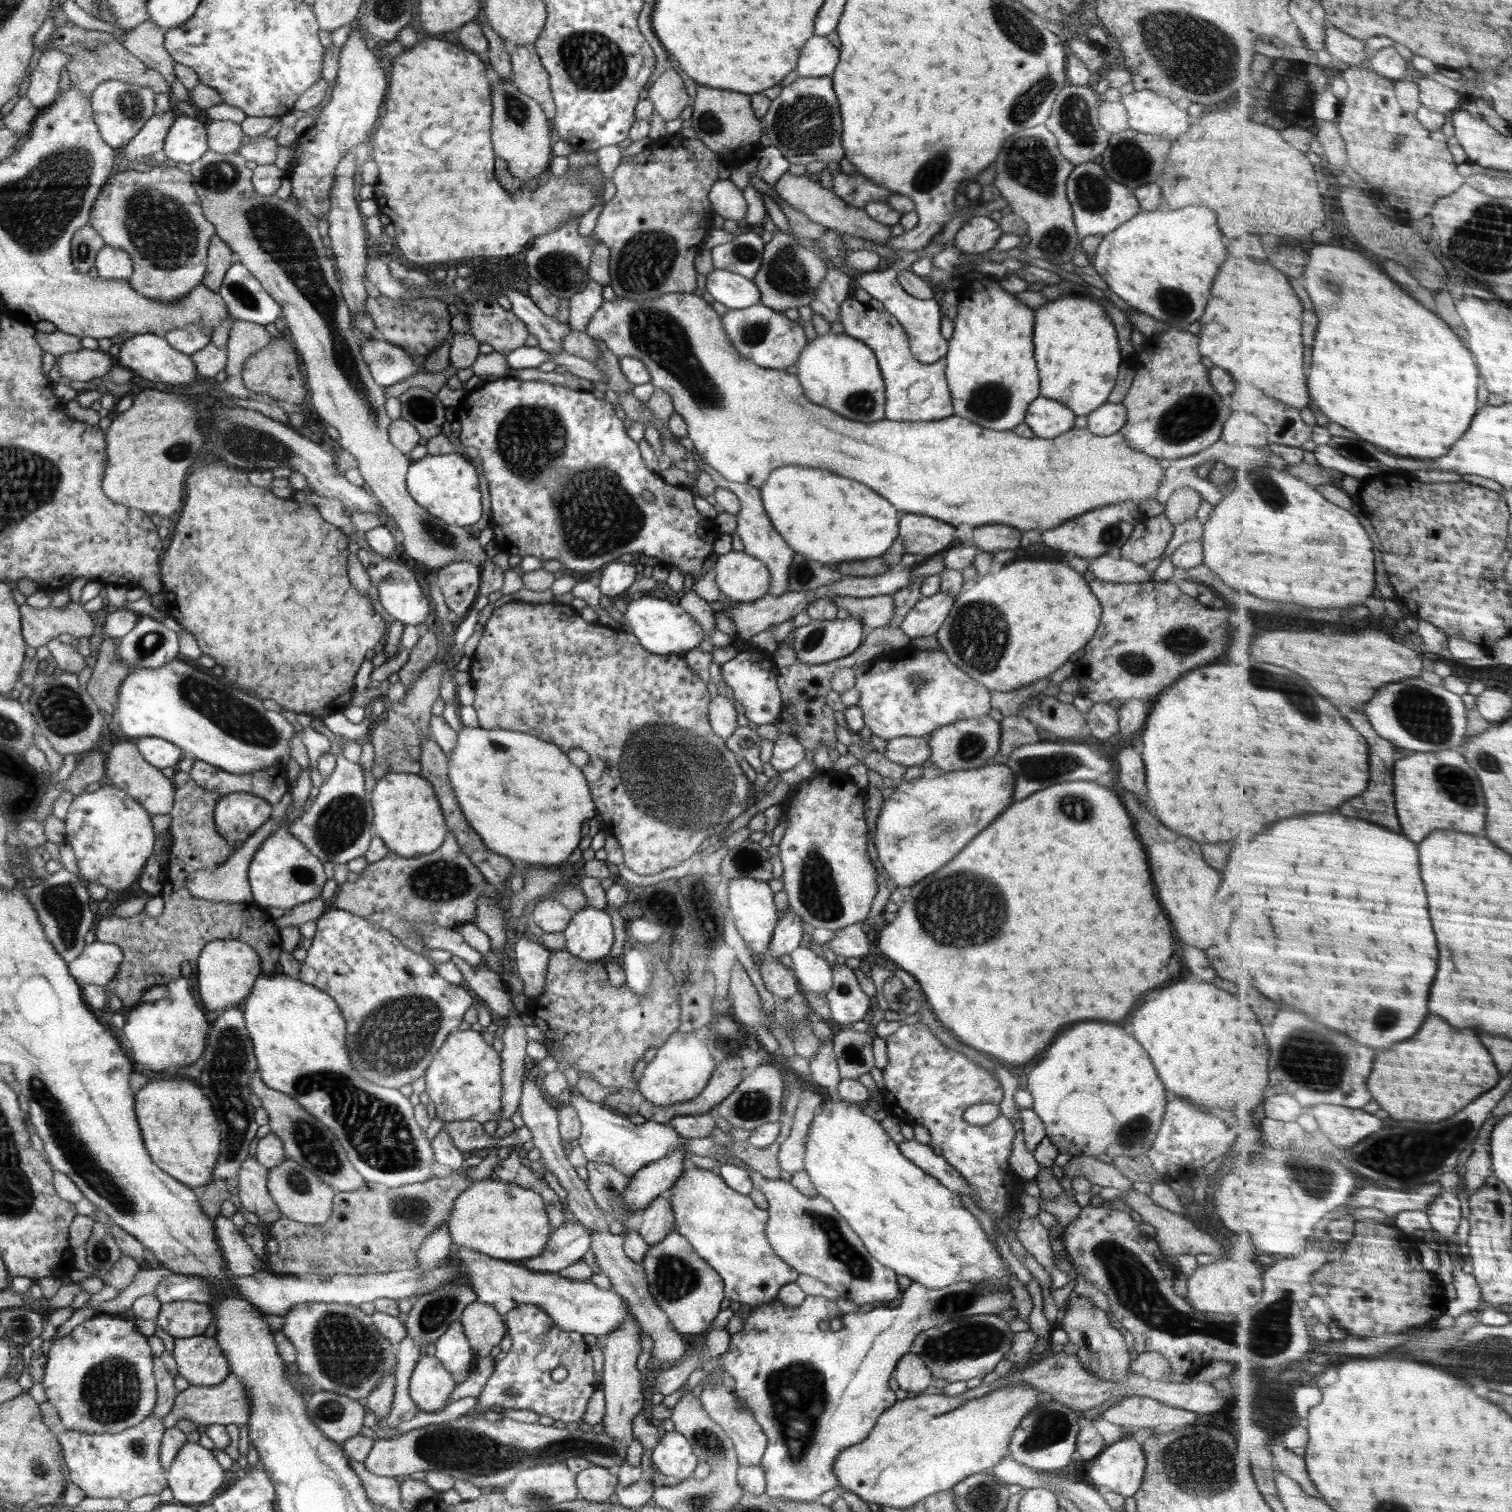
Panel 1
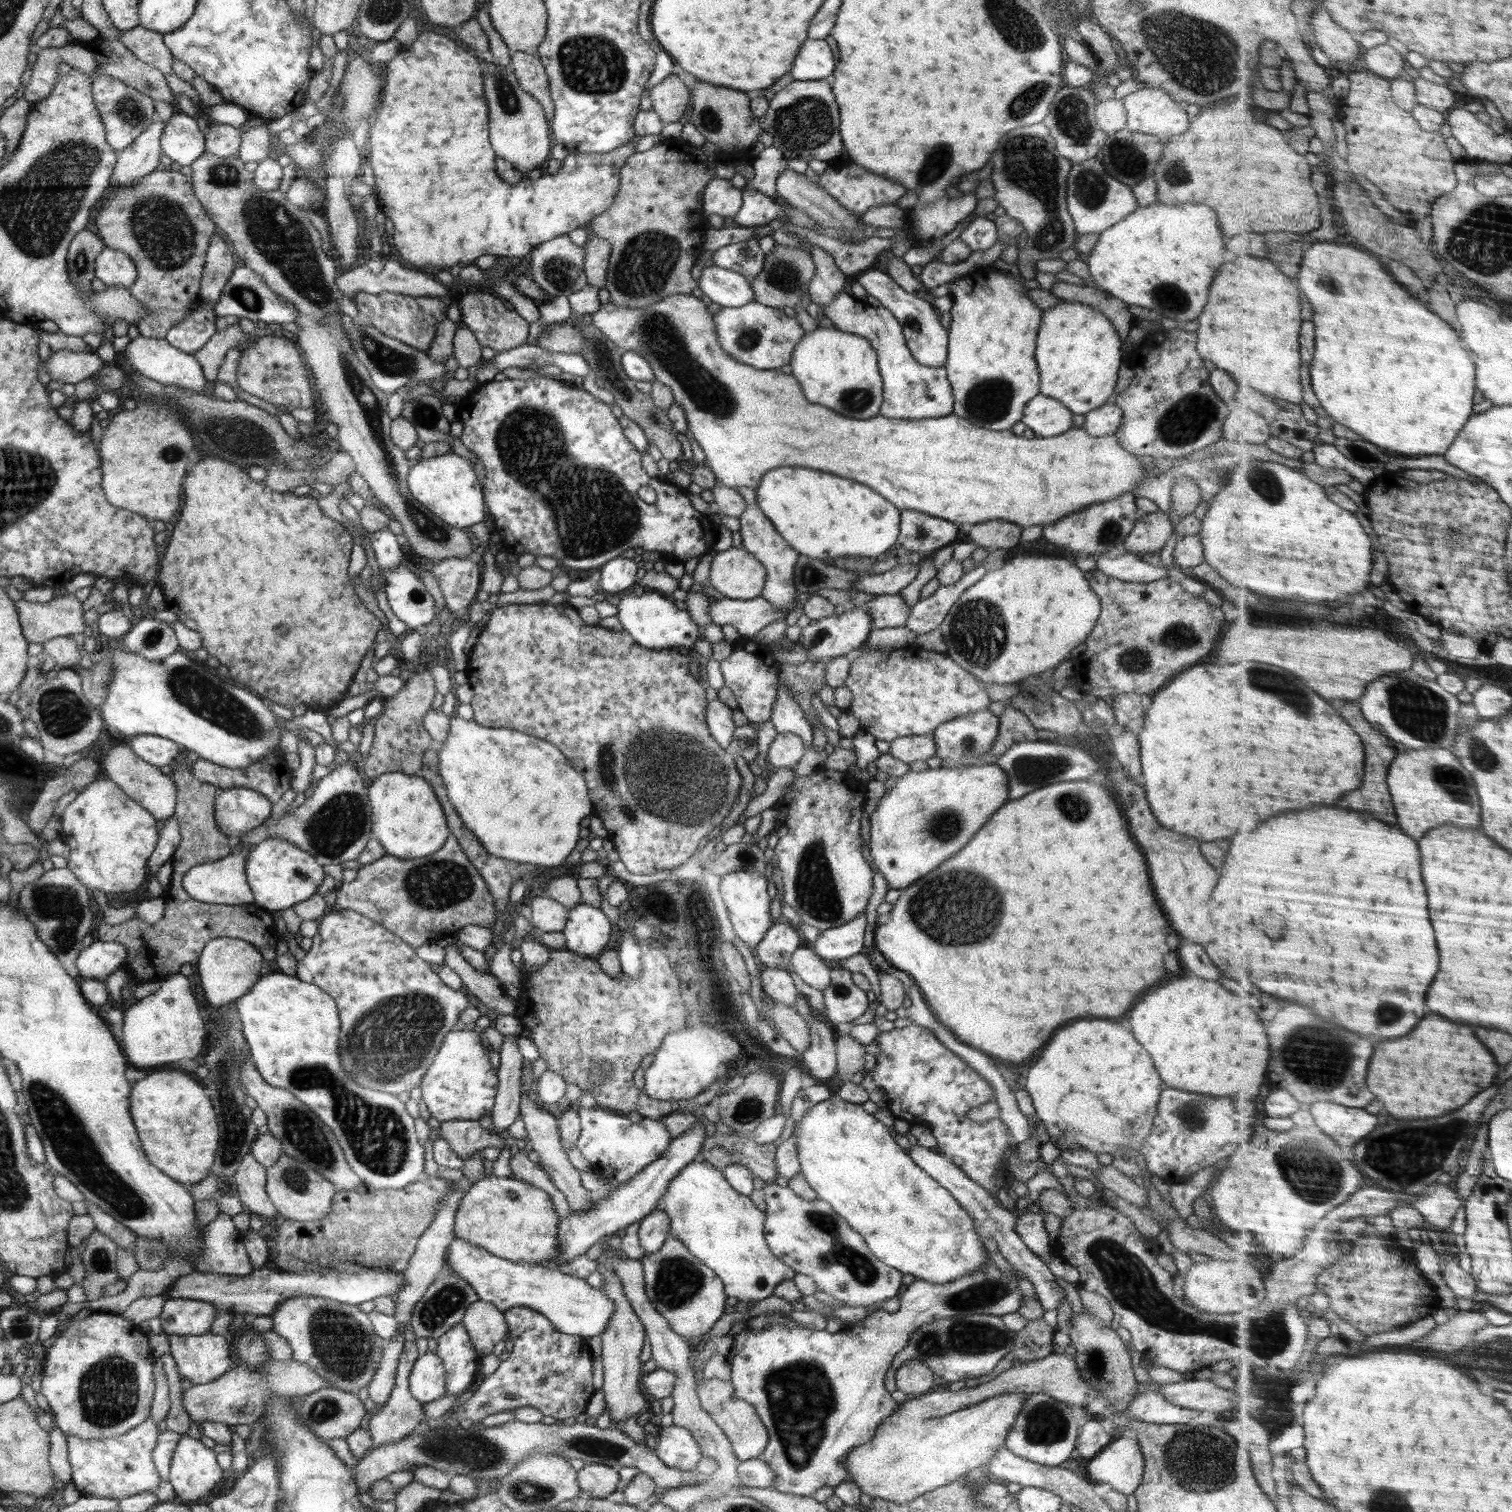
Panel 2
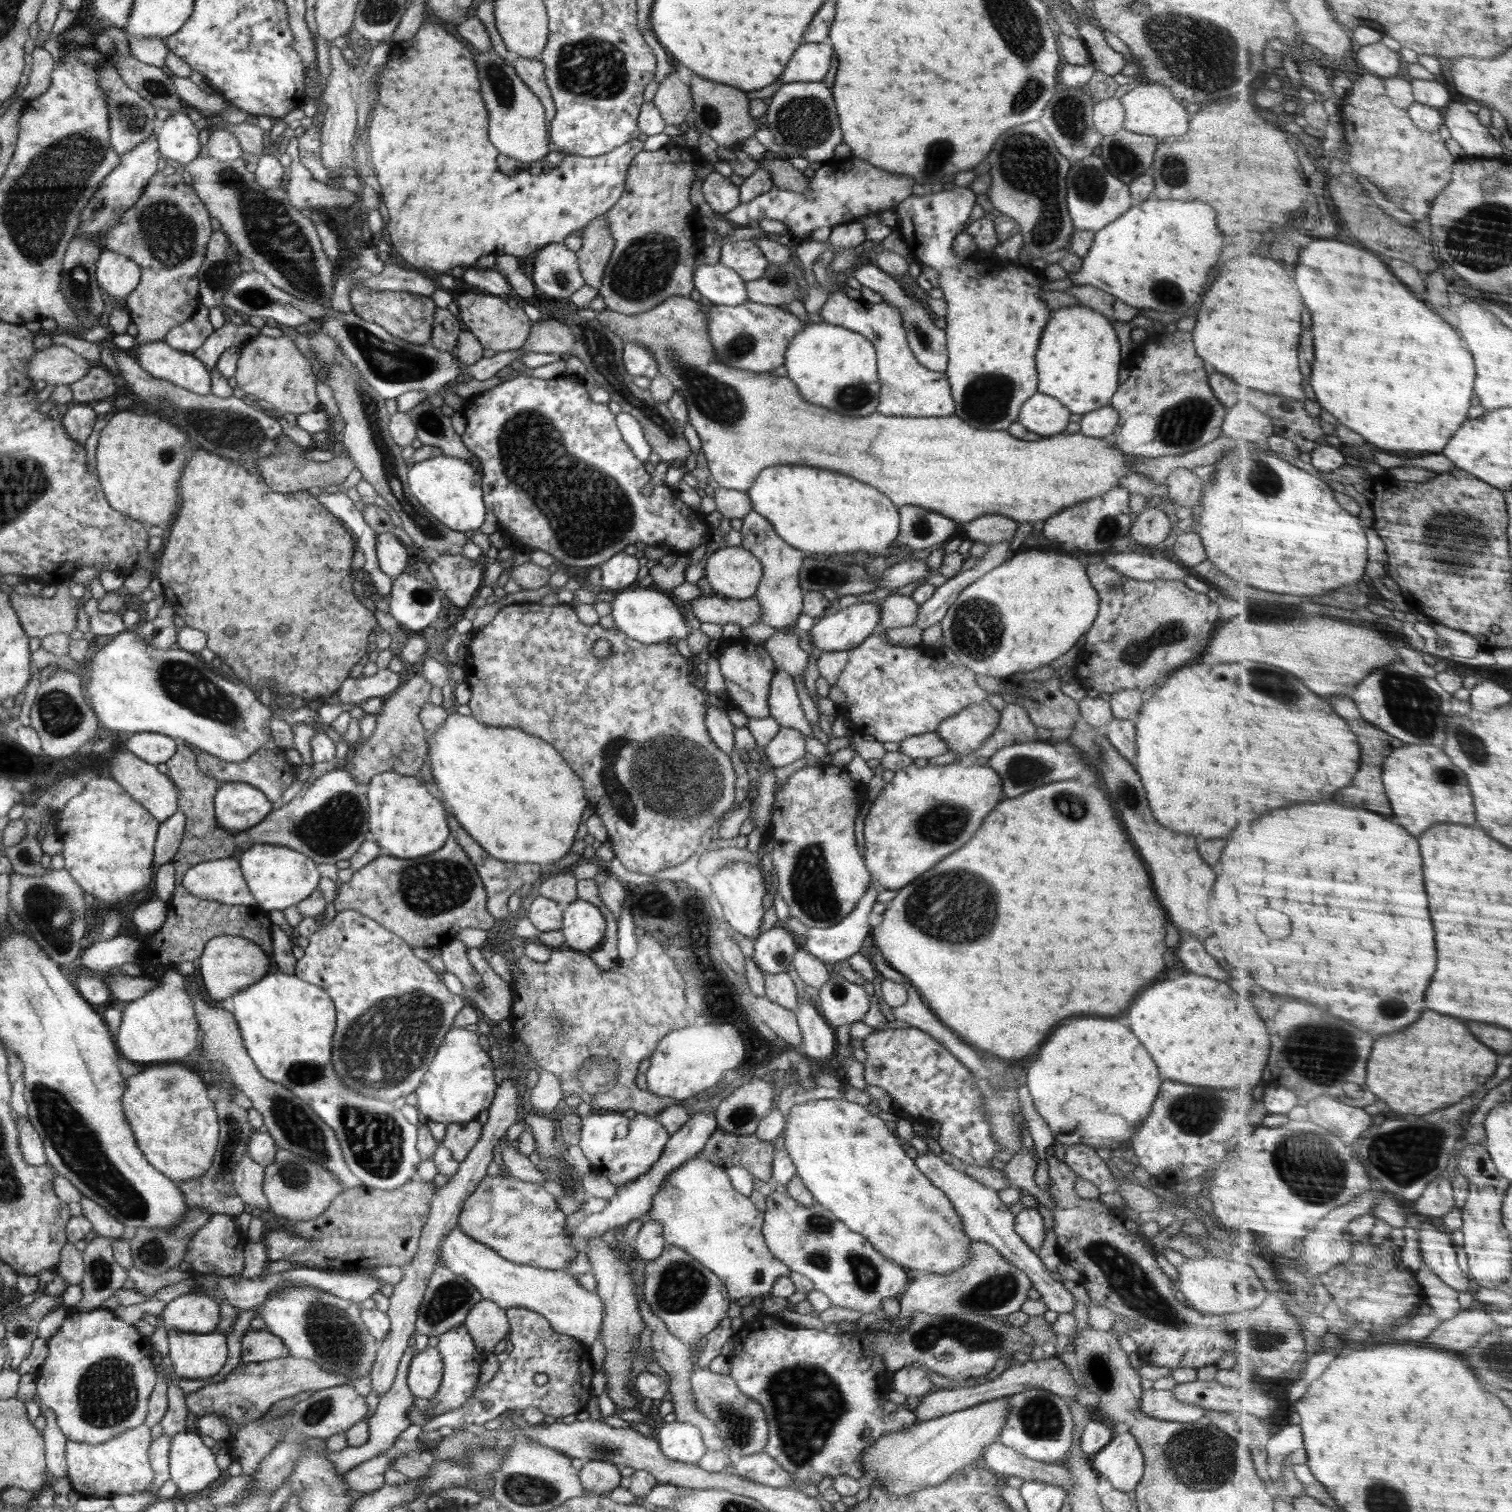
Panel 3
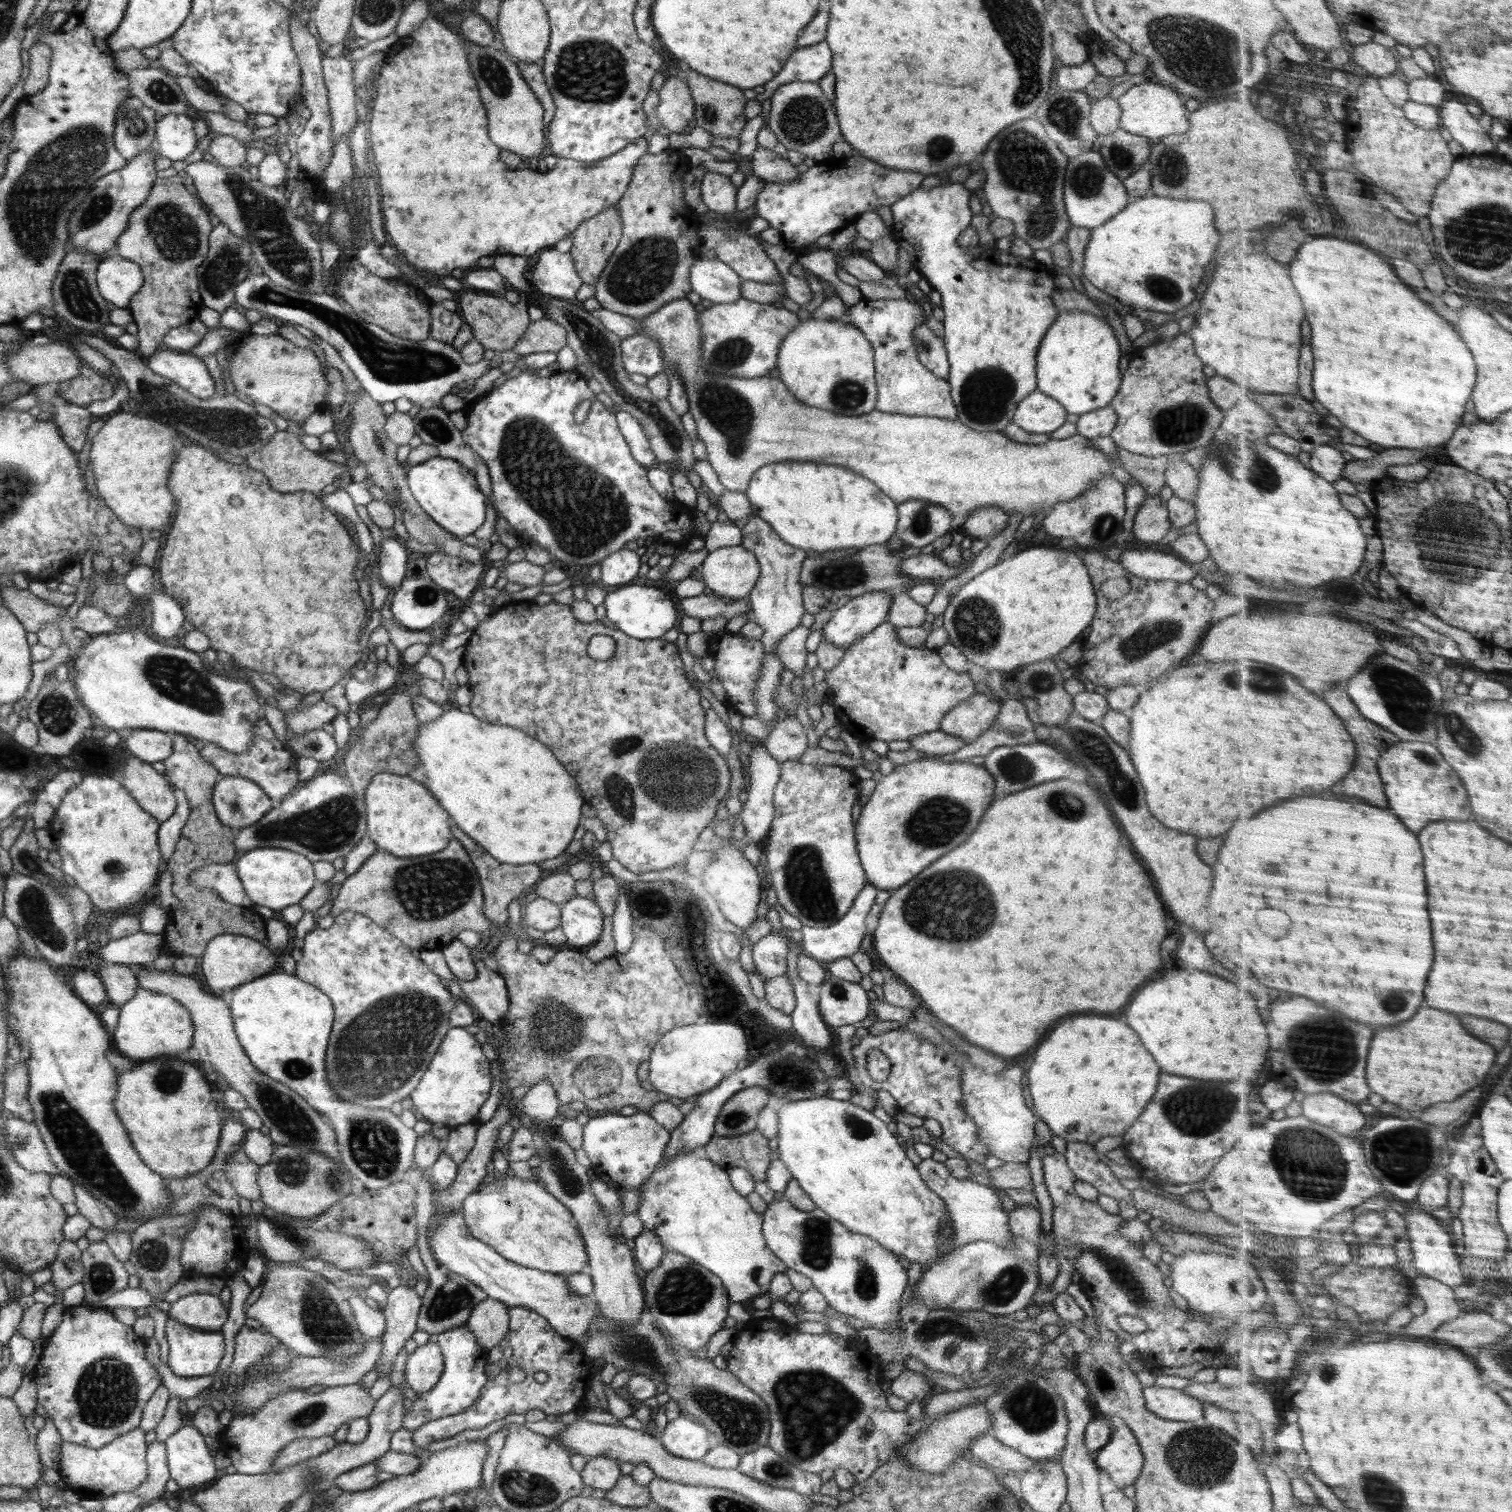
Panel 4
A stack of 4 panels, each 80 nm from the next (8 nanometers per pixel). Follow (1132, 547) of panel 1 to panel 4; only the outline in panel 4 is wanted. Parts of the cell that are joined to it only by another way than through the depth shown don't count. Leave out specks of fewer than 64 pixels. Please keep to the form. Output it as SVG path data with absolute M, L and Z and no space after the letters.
M1147 494L1136 512L1133 536L1142 542L1161 542L1171 526L1167 506L1162 504L1159 494Z

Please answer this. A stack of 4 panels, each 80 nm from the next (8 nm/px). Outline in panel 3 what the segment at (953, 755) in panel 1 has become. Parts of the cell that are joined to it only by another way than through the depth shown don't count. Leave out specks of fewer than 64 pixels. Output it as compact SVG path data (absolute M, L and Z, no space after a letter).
M985 700L971 704L943 720L935 730L948 745L949 752L966 757L980 748L994 732L1001 712Z

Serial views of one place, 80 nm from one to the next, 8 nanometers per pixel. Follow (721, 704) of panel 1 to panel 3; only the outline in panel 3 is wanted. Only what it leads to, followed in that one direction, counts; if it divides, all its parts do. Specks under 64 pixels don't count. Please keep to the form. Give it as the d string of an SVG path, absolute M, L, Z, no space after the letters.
M710 704L705 714L705 726L714 744L729 755L735 746L735 727L728 717L727 710Z

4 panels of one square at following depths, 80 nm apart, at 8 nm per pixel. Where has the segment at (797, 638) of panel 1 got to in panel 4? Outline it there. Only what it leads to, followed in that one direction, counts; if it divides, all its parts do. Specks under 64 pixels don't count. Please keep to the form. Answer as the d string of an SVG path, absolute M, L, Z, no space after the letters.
M879 590L850 599L822 627L823 640L848 648L886 621L892 597Z

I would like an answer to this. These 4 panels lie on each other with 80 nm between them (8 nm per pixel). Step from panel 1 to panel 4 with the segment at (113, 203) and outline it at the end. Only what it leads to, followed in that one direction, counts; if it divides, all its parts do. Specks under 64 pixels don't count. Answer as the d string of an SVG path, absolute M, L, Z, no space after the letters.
M179 175L169 178L158 177L151 186L147 199L144 200L140 206L135 208L134 214L131 216L131 220L128 221L128 226L124 229L124 232L120 234L120 238L116 240L115 253L122 256L122 258L125 258L126 260L135 262L141 268L143 274L143 285L140 287L140 290L136 292L134 296L132 296L130 302L128 303L127 309L130 311L130 314L132 314L133 322L135 322L138 326L138 334L136 336L139 340L138 350L140 350L140 352L142 352L143 356L146 358L148 358L157 349L157 346L162 344L166 333L170 329L190 322L194 317L198 316L200 310L204 307L199 291L198 271L200 270L200 266L204 260L204 257L207 255L209 249L209 235L211 234L214 226L212 226L210 223L210 213L207 212L206 208L202 207L201 199L194 193L191 194L184 187L183 180L184 179Z

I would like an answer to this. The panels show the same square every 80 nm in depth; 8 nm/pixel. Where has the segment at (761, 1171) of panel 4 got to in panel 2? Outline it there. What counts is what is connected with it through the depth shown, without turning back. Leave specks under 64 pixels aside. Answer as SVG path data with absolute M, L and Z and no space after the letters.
M718 1132L706 1138L703 1147L698 1151L695 1162L706 1162L714 1167L723 1169L725 1166L740 1164L744 1165L754 1176L766 1183L774 1182L779 1176L775 1163L775 1156L778 1146L774 1143L758 1144L749 1135L737 1133L737 1135L722 1135Z

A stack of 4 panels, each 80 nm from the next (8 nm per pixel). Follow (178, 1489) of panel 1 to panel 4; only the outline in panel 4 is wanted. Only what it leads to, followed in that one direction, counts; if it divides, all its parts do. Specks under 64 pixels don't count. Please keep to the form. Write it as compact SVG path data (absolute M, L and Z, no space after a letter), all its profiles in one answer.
M182 1426L164 1442L169 1474L179 1488L201 1486L216 1478L214 1454L194 1426Z

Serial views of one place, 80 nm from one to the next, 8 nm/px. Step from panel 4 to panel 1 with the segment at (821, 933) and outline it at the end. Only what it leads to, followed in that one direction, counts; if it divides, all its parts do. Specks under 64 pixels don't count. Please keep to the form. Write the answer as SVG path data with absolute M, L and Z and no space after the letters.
M864 922L856 923L834 932L832 940L826 943L828 948L840 959L861 958L868 954L869 939L864 933Z

